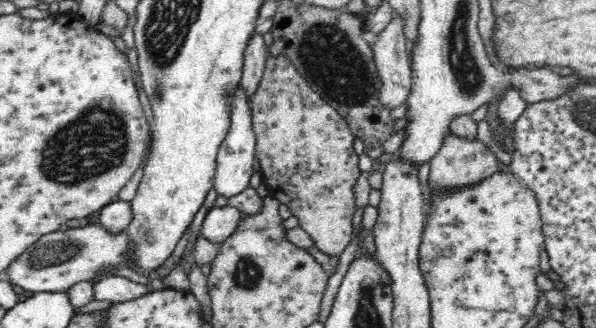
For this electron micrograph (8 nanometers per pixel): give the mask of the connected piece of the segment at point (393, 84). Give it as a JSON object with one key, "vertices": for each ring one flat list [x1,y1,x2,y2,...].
{"vertices":[[401,16,392,20,378,37,372,51,381,79,379,103,393,110,405,103,411,92,412,72]]}

